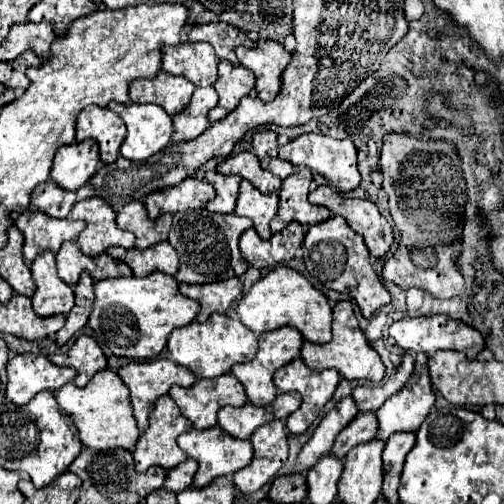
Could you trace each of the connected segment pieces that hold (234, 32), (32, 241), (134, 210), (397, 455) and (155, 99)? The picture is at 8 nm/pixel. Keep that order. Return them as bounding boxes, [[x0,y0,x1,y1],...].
[[188,23,256,65],[12,207,84,265],[116,201,172,249],[382,431,416,503],[130,73,194,115]]

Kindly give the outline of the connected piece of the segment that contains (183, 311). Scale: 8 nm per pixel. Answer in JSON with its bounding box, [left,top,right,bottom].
[88,271,198,361]

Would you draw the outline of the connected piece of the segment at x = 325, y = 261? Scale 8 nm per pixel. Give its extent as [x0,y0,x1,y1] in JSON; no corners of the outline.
[302,215,390,319]

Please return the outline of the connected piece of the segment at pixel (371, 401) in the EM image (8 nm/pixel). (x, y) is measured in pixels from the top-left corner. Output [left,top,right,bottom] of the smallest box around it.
[352,351,414,411]

